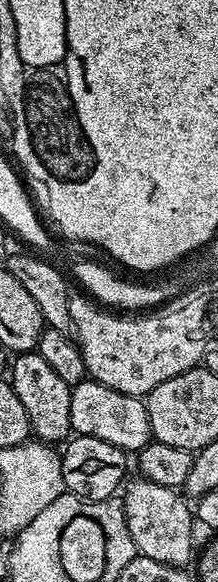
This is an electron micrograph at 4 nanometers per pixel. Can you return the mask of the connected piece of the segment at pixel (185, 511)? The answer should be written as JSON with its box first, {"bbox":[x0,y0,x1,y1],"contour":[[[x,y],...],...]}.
{"bbox":[123,478,195,566],"contour":[[[144,478],[136,479],[130,479],[123,488],[125,521],[136,551],[147,558],[155,558],[155,562],[174,566],[188,565],[188,560],[195,556],[191,544],[191,524],[195,512],[190,501],[176,488],[159,486],[159,482]]]}

